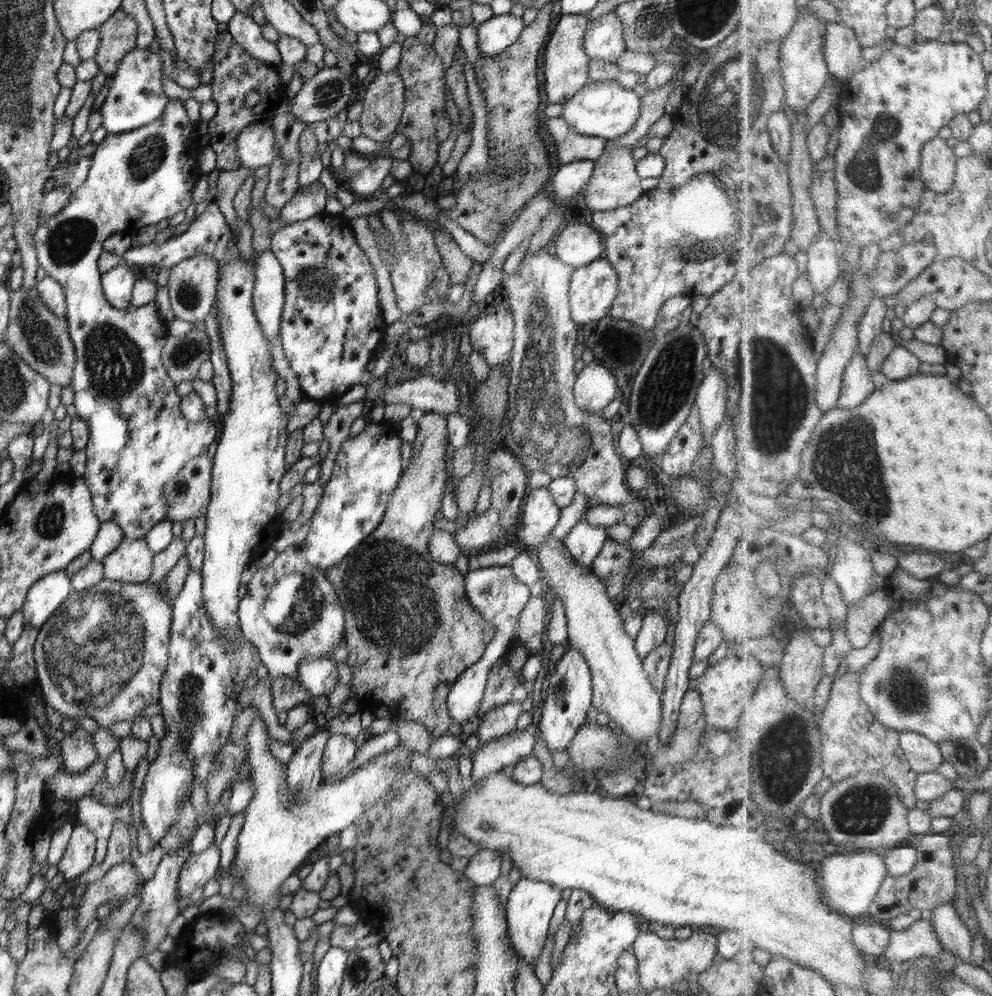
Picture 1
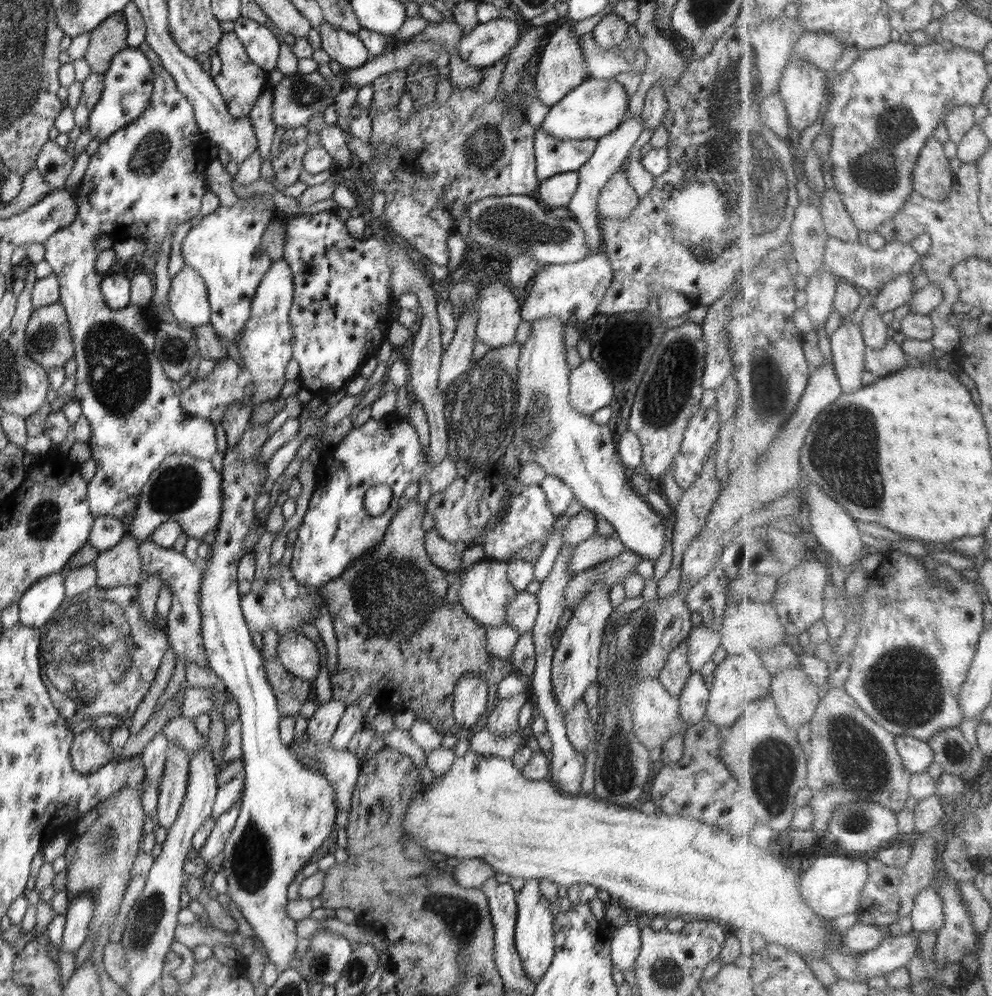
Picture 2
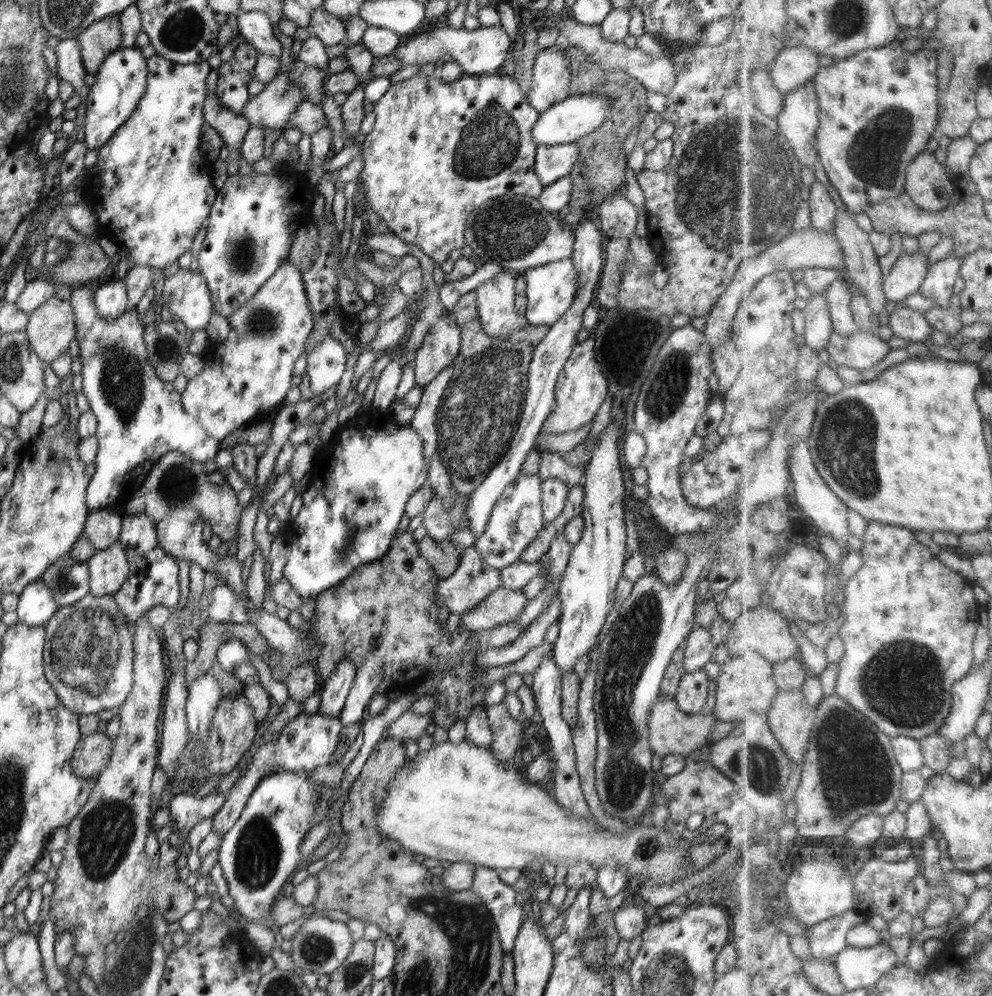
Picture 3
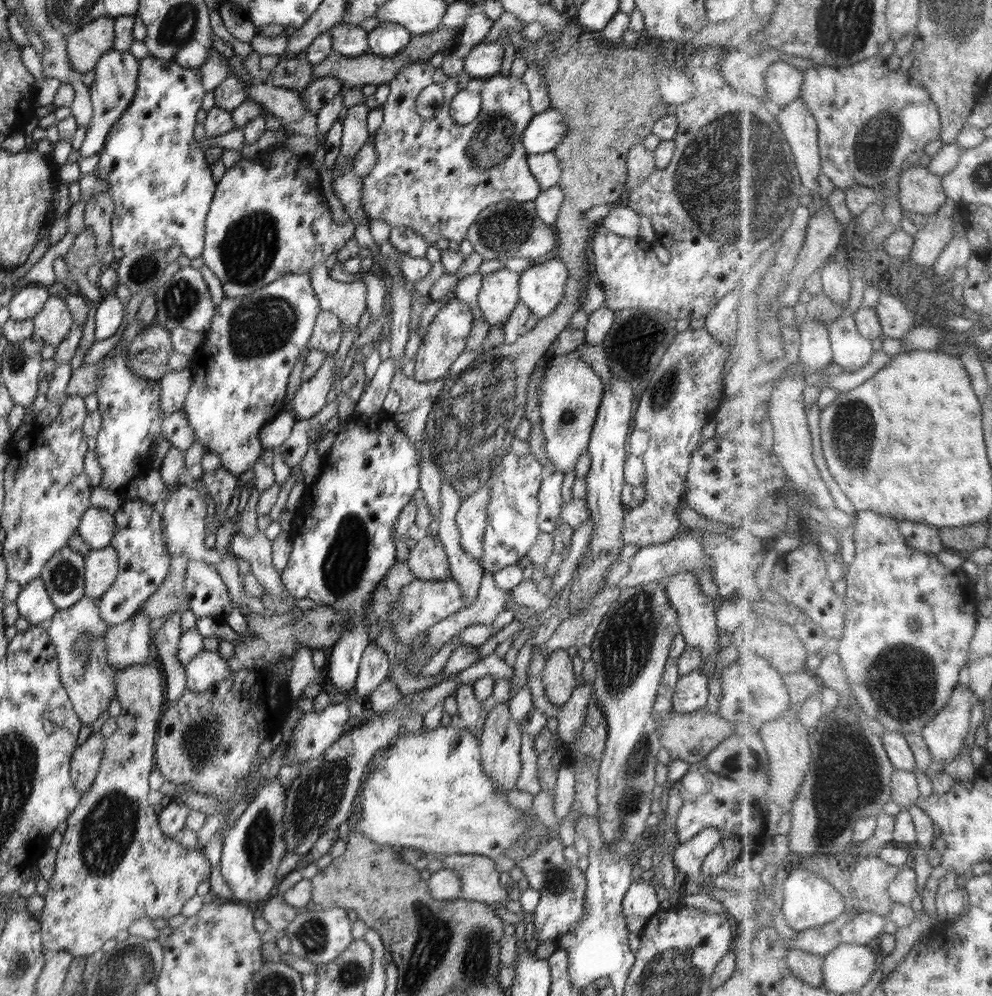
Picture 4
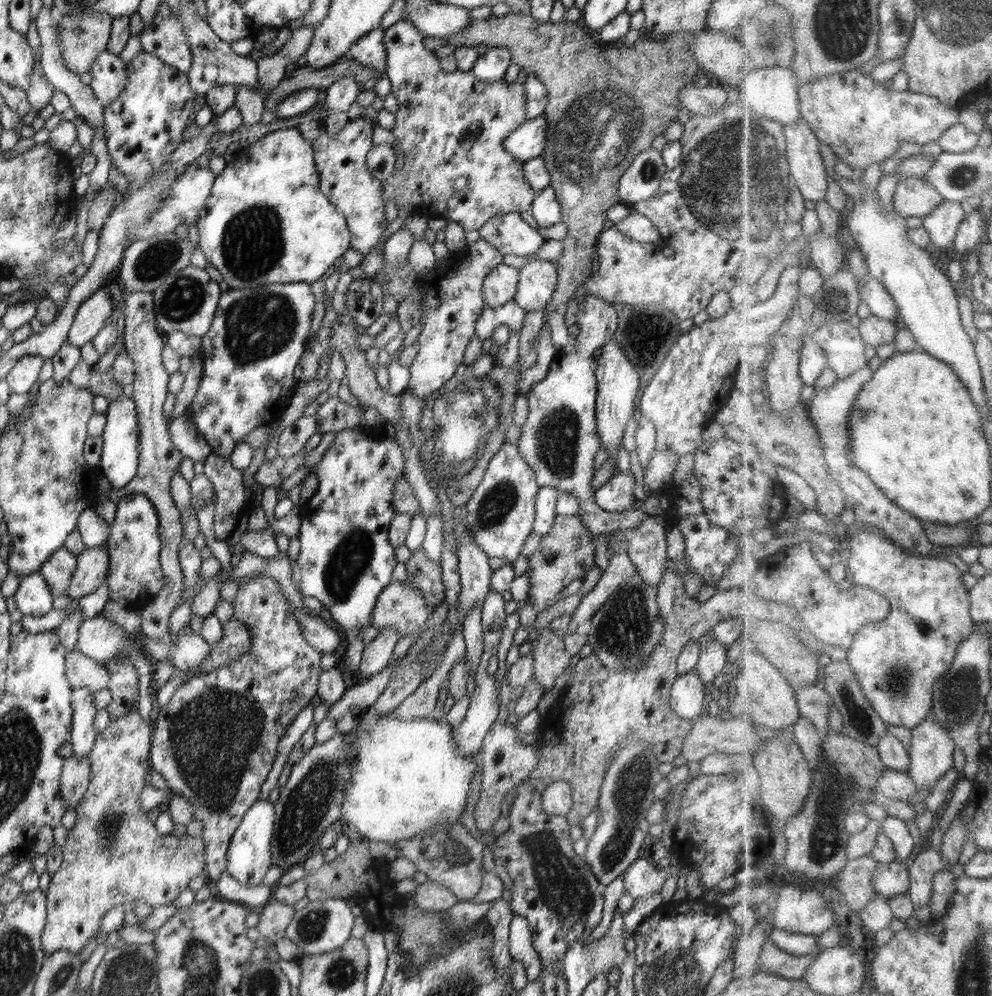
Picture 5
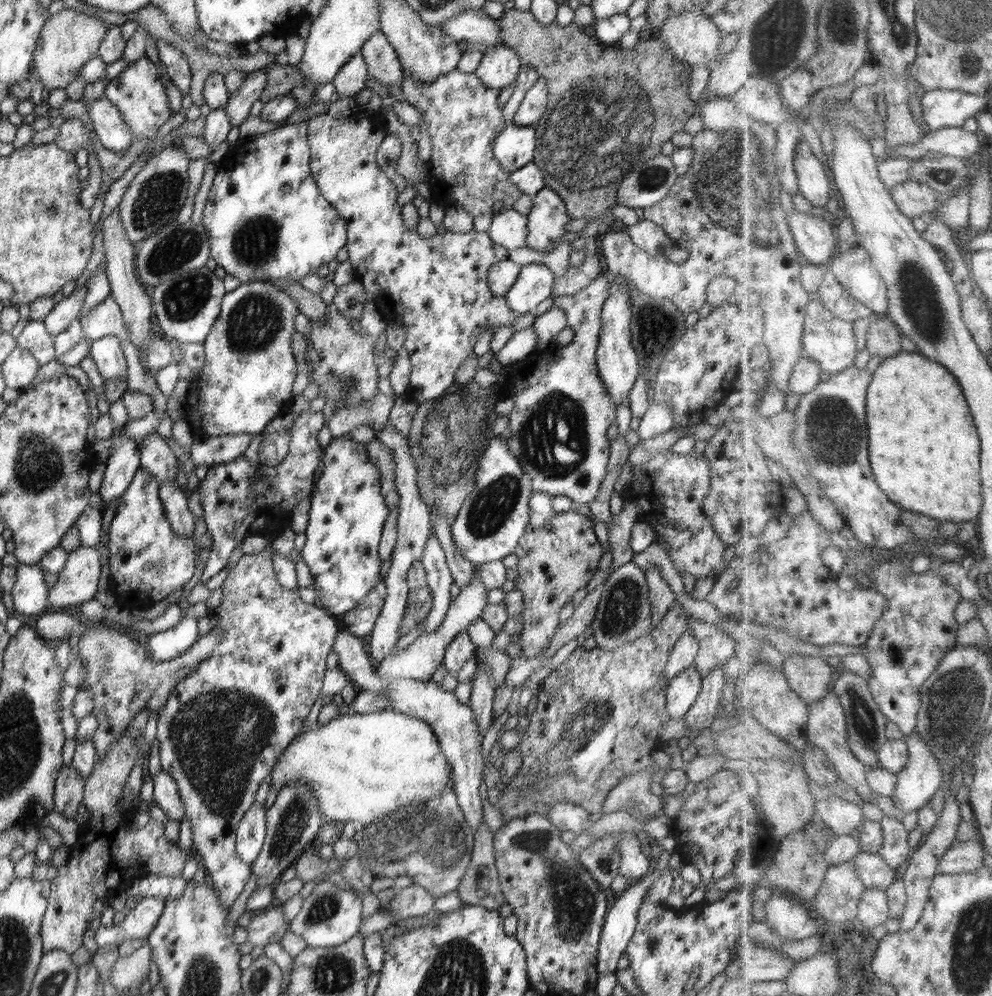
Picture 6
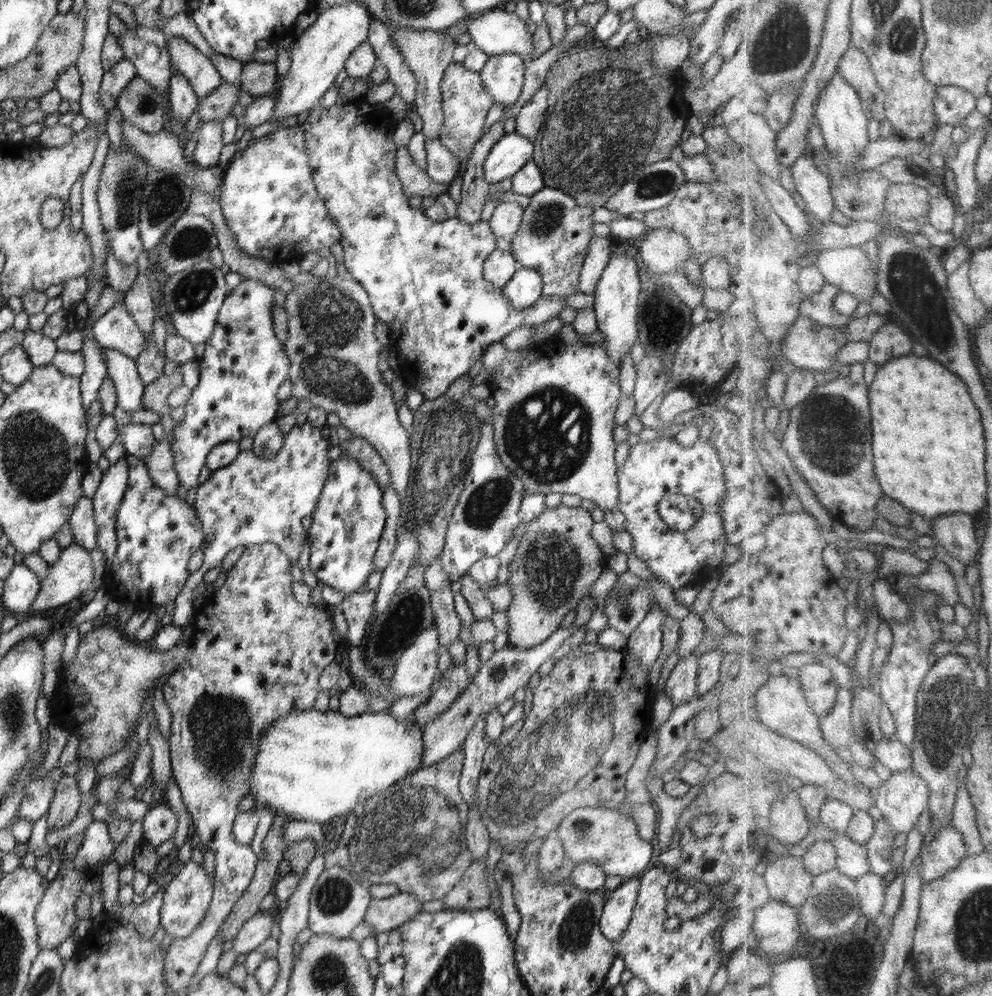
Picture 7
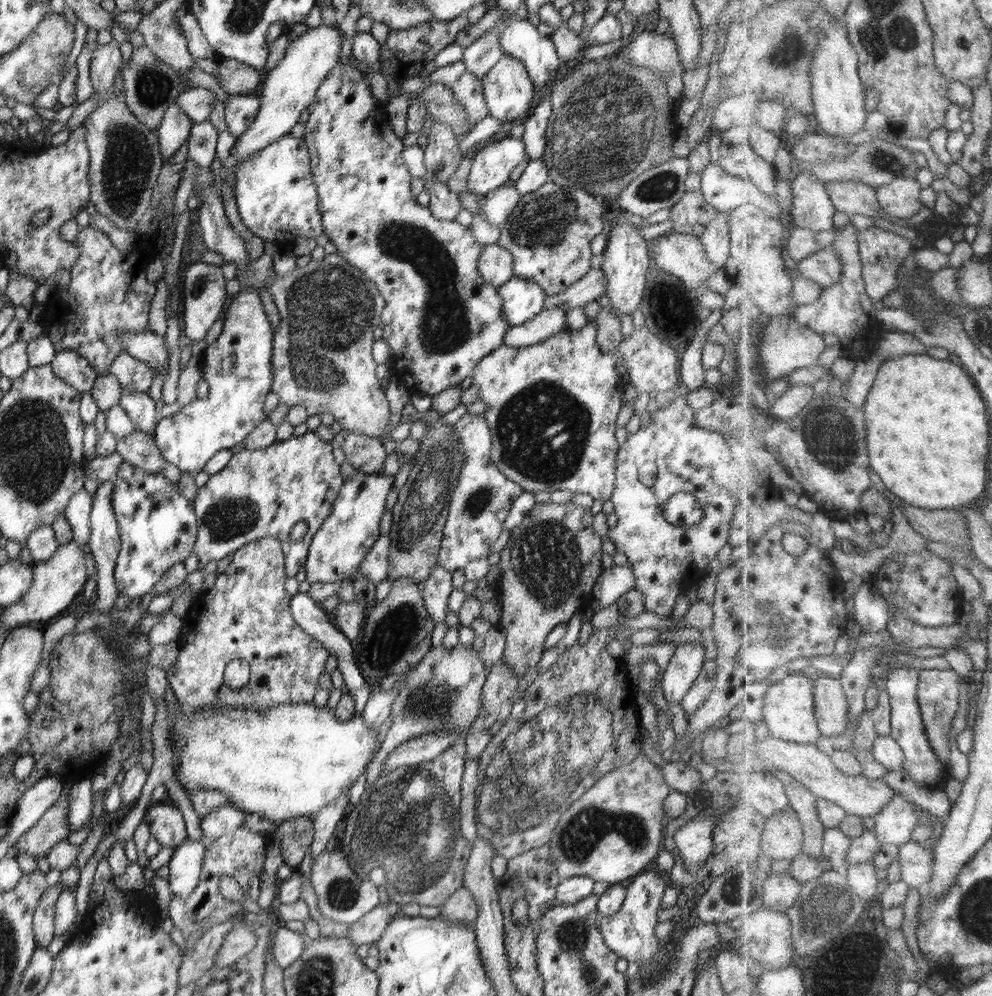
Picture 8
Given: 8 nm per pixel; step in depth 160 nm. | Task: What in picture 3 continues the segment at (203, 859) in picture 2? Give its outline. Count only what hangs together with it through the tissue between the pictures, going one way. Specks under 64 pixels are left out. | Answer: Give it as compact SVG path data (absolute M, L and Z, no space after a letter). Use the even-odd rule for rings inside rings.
M300 712L294 720L288 722L279 732L279 737L258 748L248 764L246 772L234 783L225 796L222 808L213 816L213 831L224 836L235 822L238 822L250 795L254 792L255 786L266 774L277 770L304 771L310 772L314 768L331 764L334 759L334 752L340 738L340 718L324 717L322 715L305 715Z

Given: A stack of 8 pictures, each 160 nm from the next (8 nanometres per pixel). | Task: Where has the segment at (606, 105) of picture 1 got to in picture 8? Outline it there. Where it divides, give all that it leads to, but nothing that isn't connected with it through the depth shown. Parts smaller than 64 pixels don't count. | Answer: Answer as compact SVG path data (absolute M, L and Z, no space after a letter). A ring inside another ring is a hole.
M505 135L479 146L468 173L468 192L488 195L510 180L513 170L526 160L522 140Z

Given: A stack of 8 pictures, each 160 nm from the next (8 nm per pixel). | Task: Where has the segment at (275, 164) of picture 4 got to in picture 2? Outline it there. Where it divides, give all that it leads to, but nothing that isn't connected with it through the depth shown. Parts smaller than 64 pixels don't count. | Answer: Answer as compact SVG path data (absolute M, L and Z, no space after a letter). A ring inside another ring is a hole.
M272 195L257 196L262 198L264 203L253 204L252 206L246 205L246 207L239 207L238 205L220 206L214 212L204 215L200 220L200 224L196 224L188 232L188 236L182 242L180 248L184 264L194 268L204 279L209 305L211 306L210 324L214 327L220 341L239 342L239 338L241 338L241 334L250 318L252 297L262 277L268 272L270 265L273 263L267 253L259 249L262 236L268 224L270 224L270 220L278 218L284 220L285 216L288 215L274 207Z

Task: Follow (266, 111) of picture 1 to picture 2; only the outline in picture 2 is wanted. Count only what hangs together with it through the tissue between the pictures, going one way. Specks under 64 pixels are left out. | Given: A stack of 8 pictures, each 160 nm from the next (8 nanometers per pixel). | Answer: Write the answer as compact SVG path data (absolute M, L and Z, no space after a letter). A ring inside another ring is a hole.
M234 31L225 32L215 46L222 61L221 70L214 76L213 81L220 90L229 114L234 118L248 117L254 103L260 97L260 92L268 82L266 71L250 62L244 45Z

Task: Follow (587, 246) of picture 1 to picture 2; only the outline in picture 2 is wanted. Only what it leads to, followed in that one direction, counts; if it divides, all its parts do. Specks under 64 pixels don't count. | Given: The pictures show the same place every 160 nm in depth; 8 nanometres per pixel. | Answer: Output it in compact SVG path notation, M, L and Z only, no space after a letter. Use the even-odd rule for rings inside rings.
M508 195L497 197L486 197L471 202L467 206L470 212L470 233L468 242L479 250L481 255L486 256L486 251L490 254L502 254L510 262L520 253L531 252L539 263L551 264L572 264L579 260L584 260L589 255L589 248L586 248L586 238L584 230L580 228L580 223L573 218L548 217L548 209L535 196L530 195Z

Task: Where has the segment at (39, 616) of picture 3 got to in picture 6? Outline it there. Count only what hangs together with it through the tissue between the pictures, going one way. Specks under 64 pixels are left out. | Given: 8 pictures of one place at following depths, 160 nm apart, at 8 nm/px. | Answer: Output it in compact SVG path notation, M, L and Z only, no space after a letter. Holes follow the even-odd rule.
M18 565L10 590L14 610L25 615L42 615L49 611L48 586L44 571L38 565Z

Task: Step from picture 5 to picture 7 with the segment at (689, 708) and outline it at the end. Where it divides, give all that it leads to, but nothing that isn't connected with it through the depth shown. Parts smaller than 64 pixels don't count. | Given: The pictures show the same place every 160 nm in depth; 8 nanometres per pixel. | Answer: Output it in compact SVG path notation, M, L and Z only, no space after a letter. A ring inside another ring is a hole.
M696 654L680 659L666 680L665 694L672 701L674 708L693 699L699 700L697 694L698 659L699 656Z

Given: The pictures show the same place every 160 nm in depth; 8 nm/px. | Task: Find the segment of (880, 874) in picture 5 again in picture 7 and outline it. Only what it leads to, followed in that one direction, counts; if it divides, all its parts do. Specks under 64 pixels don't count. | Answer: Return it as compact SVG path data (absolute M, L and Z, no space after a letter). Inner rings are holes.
M841 833L835 840L840 859L839 869L854 880L858 880L867 874L873 873L872 864L869 860L869 848L856 842L846 833Z

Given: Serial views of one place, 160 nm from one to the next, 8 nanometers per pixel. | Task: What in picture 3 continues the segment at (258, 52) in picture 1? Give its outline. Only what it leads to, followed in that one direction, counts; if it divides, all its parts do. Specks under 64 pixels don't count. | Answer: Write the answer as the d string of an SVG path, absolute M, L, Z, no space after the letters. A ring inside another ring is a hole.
M238 11L237 29L246 42L257 49L260 54L279 58L282 54L282 44L274 35L272 21L266 13Z

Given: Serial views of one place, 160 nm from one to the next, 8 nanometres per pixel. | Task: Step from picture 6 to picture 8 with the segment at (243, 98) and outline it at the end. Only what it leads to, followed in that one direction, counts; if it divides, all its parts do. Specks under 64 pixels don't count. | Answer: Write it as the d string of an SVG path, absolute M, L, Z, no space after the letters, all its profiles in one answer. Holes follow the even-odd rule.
M190 88L177 97L176 104L193 123L202 123L210 119L214 108L215 93L206 88Z

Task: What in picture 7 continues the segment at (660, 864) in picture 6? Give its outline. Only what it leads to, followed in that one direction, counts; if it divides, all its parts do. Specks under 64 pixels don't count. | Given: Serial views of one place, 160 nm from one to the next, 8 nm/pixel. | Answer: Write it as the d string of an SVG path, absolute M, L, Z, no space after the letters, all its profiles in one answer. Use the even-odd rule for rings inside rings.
M660 777L652 779L647 786L649 794L652 795L652 801L655 801L661 812L659 821L659 832L656 837L659 850L666 851L671 844L673 829L675 829L677 820L682 811L690 805L692 800L699 794L701 784L695 784L682 797L674 797L664 792L664 782ZM641 875L626 879L614 890L605 892L603 911L598 920L602 934L614 944L629 927L637 901Z

